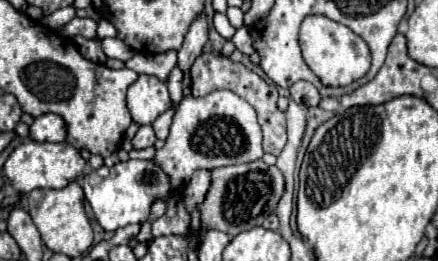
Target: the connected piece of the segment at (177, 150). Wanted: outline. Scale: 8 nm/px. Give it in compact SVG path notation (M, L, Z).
M214 91L206 97L184 97L172 121L166 145L156 151L154 161L170 175L172 195L182 189L196 169L216 169L262 159L262 129L256 111L232 91Z

